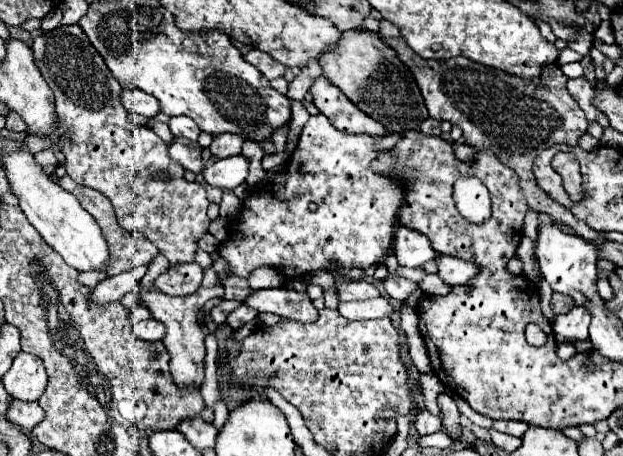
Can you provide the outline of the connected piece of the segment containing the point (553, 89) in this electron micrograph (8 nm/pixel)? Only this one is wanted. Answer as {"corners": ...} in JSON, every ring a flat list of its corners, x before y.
{"corners":[[383,38,385,44,389,44,401,58,403,64,409,66,413,72,417,86,425,98,425,106,429,110,429,116,435,120,449,120,451,124,457,124,463,128,463,136,469,146,475,150,491,150,505,166,513,168,521,178,521,190,527,198,529,208,537,212,549,214,553,220,571,226,575,234,589,242,599,242,601,234,587,228,585,222,575,220,575,216,565,210,565,206,551,200,535,182,533,176,533,160,537,154,541,154,545,148,553,144,569,144,577,146,579,138,587,132,587,118,579,104,573,100,573,96,567,92,567,76,561,72,559,64,543,66,543,84,545,88,533,86,533,82,527,82,519,76,507,74,503,70,487,68,483,64,477,64,473,60,467,60,463,56,451,58,451,60,423,60,419,54,415,54,403,38]]}

